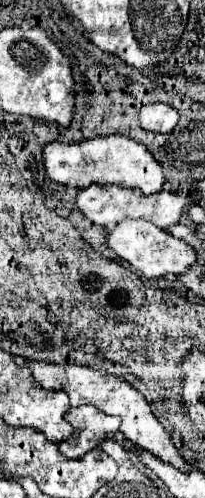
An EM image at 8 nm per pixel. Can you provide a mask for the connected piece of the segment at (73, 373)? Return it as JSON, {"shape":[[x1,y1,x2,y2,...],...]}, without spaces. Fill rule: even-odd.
{"shape":[[16,359,18,365,26,365,32,369,32,375,36,375,36,381,40,385,46,385,46,389,56,389,64,391,70,397,72,407,78,405,94,405,96,409,104,411,106,415,118,415,122,417,122,435,132,441,136,447,152,453,156,459,174,465,176,469,188,469,188,461,180,455,176,445,172,443,170,433,160,425,160,421,154,417,148,401,144,399,142,393,138,393,130,383,120,381,112,375,102,375,100,371,92,367,82,367,82,365,50,365,44,361,28,361,28,359]]}

